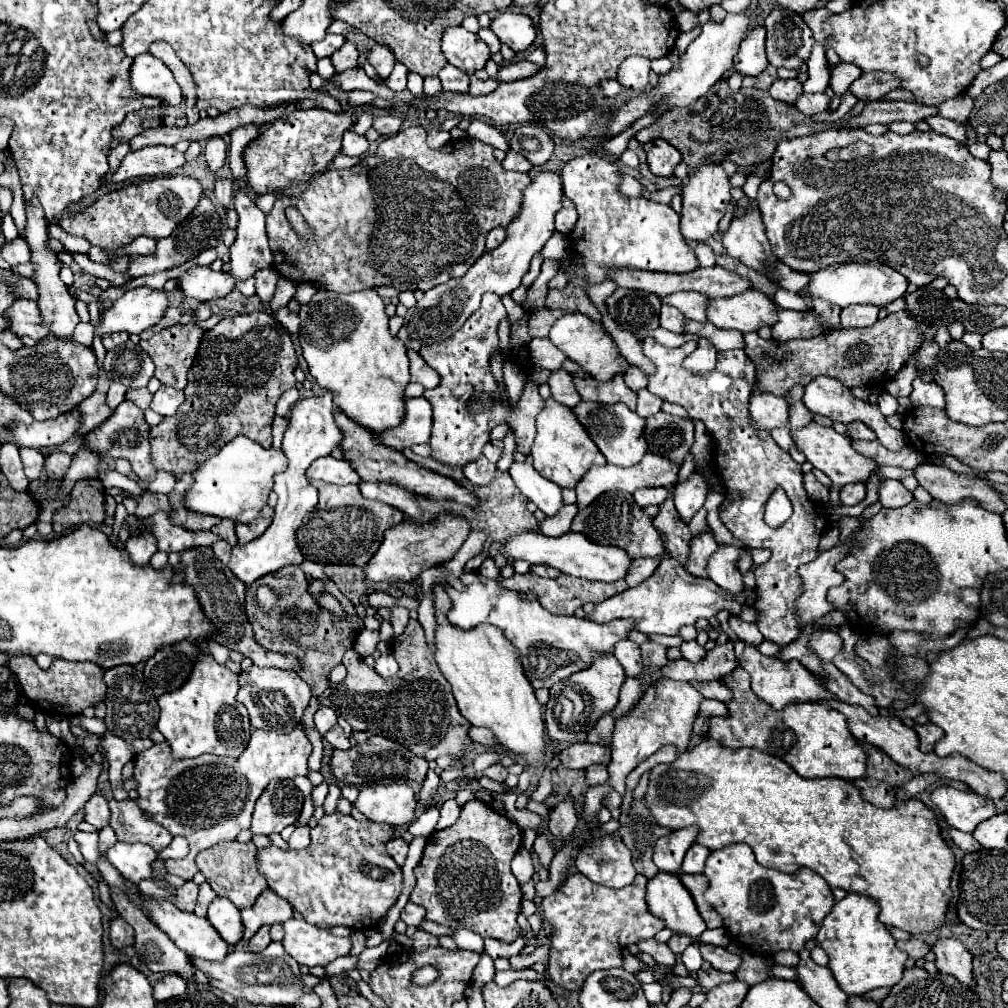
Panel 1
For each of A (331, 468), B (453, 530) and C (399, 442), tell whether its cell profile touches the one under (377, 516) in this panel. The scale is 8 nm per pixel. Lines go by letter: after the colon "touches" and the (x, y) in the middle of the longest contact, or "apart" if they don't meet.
A: touches (338, 483)
B: touches (381, 540)
C: apart

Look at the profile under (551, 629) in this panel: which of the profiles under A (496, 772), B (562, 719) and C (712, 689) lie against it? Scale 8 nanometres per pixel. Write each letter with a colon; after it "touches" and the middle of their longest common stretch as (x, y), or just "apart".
A: apart
B: touches (583, 668)
C: apart

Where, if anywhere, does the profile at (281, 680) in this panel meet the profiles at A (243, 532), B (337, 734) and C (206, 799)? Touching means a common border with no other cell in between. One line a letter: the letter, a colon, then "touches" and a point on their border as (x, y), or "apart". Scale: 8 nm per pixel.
A: apart
B: apart
C: touches (275, 730)

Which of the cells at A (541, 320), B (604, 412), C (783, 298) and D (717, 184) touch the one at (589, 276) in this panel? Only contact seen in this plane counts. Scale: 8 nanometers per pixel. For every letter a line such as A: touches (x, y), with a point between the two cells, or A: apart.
A: apart
B: apart
C: apart
D: touches (681, 233)

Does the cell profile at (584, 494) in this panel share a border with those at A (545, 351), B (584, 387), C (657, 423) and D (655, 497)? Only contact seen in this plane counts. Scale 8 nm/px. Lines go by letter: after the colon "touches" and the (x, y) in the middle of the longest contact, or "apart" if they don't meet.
A: apart
B: apart
C: touches (663, 457)
D: touches (652, 486)

